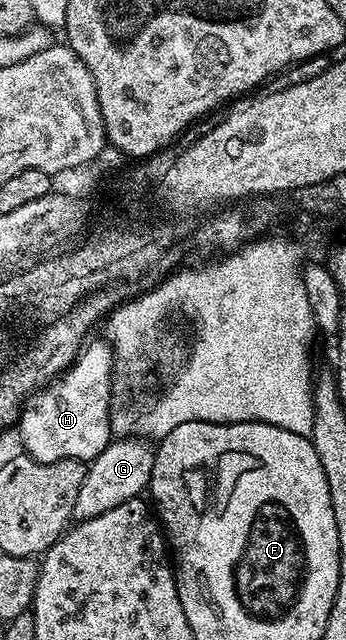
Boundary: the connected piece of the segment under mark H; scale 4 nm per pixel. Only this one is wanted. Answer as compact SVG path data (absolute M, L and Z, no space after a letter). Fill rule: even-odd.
M105 341L88 347L57 379L41 388L21 408L16 430L22 438L21 450L31 459L41 463L55 463L65 459L91 461L112 442L110 404L114 351Z

